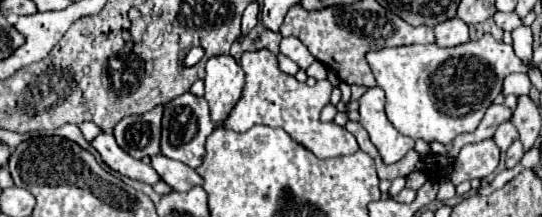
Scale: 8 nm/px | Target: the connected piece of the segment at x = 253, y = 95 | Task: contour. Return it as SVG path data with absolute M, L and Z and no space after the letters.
M267 48L245 52L239 64L245 70L245 88L239 102L233 106L233 112L229 112L229 116L223 120L223 128L245 132L257 124L279 126L317 158L333 158L359 150L357 140L345 128L337 126L335 122L321 122L319 118L321 110L329 104L331 98L333 86L329 80L319 80L313 88L297 82L293 76L281 72L277 56Z

